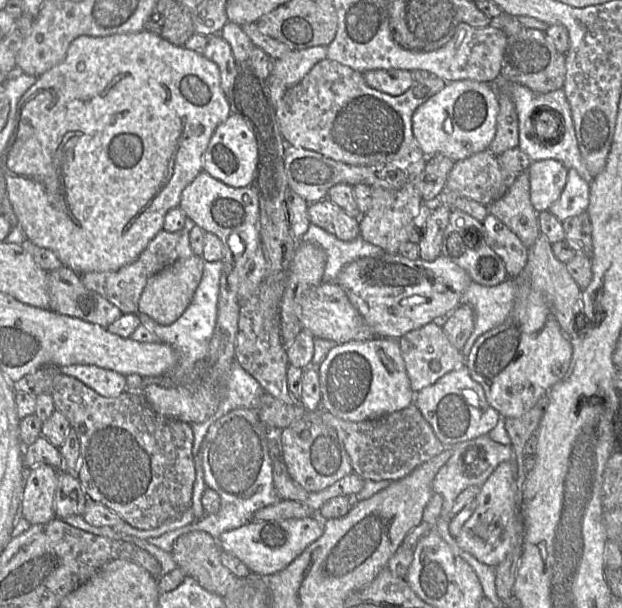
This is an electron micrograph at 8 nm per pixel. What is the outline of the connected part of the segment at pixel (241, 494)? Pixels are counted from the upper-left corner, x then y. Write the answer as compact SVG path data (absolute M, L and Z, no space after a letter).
M247 408L234 409L234 410L230 411L229 413L227 413L226 415L219 418L217 421L215 421L209 427L209 429L208 429L208 431L207 431L207 433L206 433L206 435L201 443L200 448L203 451L202 468L203 468L203 473L204 473L205 484L208 488L211 488L212 490L217 492L218 495L220 496L220 509L218 510L218 512L213 513L213 514L206 513L201 519L196 520L194 517L193 510L192 510L192 502L191 502L191 507L188 508L187 510L185 510L180 516L173 518L173 519L169 519L169 520L165 521L163 524L161 524L160 526L158 526L154 529L151 529L151 530L140 530L140 529L136 528L137 529L137 536L130 535L131 538L136 537L136 538L141 539L141 540L147 540L148 543L160 548L161 550L163 550L165 552L171 552L174 542L180 536L182 536L186 533L193 532L193 531L204 531L204 532L209 533L216 540L218 540L219 536L223 532L238 528L244 524L247 524L247 523L253 521L254 513L257 510L259 510L260 508L275 504L277 501L281 500L281 499L279 499L279 497L275 491L274 484L273 484L273 461L270 457L269 449L268 449L267 429L268 429L267 426L260 420L258 412L256 410L247 409Z

